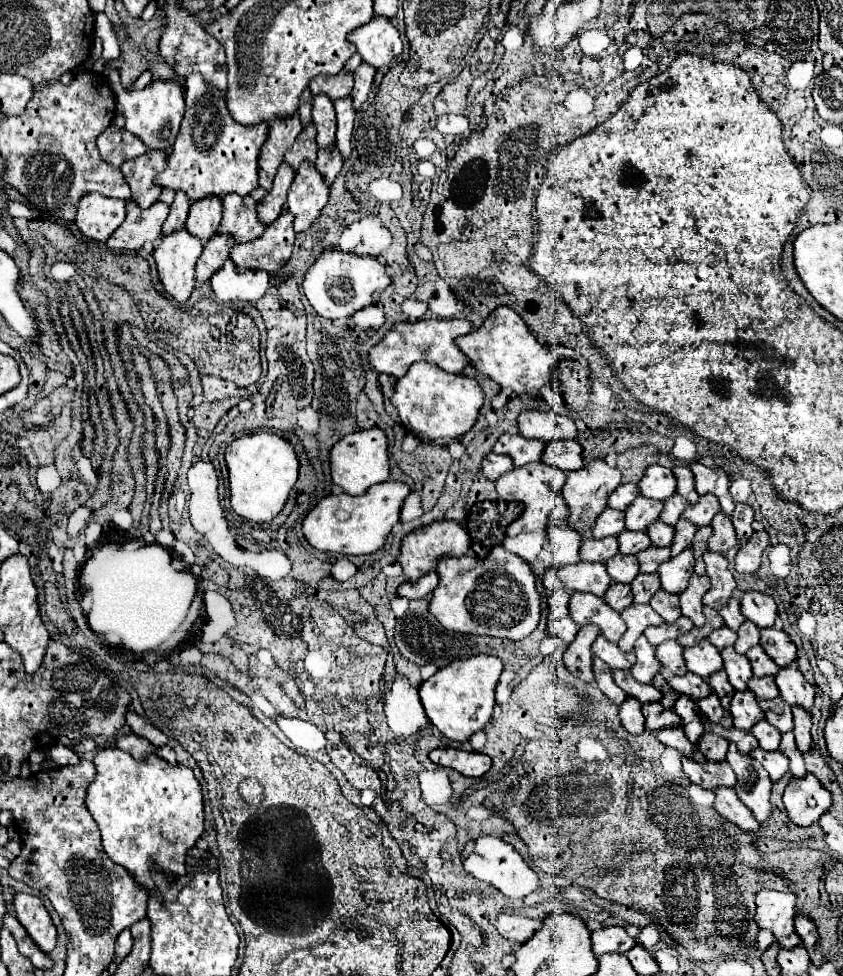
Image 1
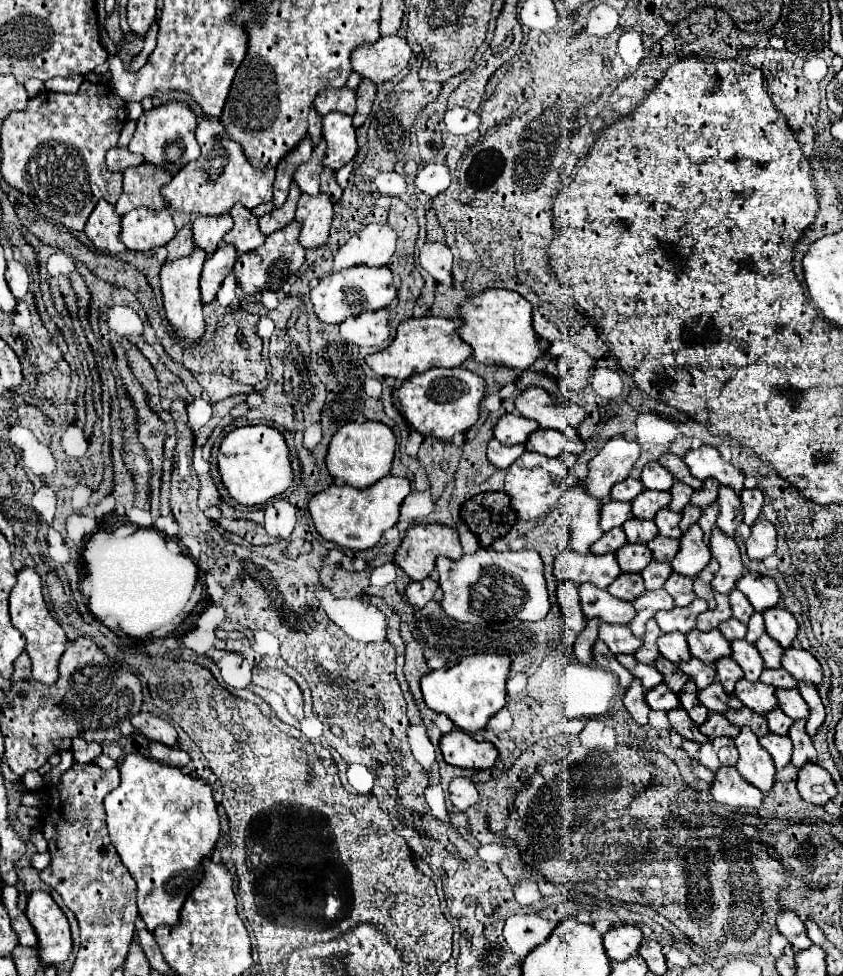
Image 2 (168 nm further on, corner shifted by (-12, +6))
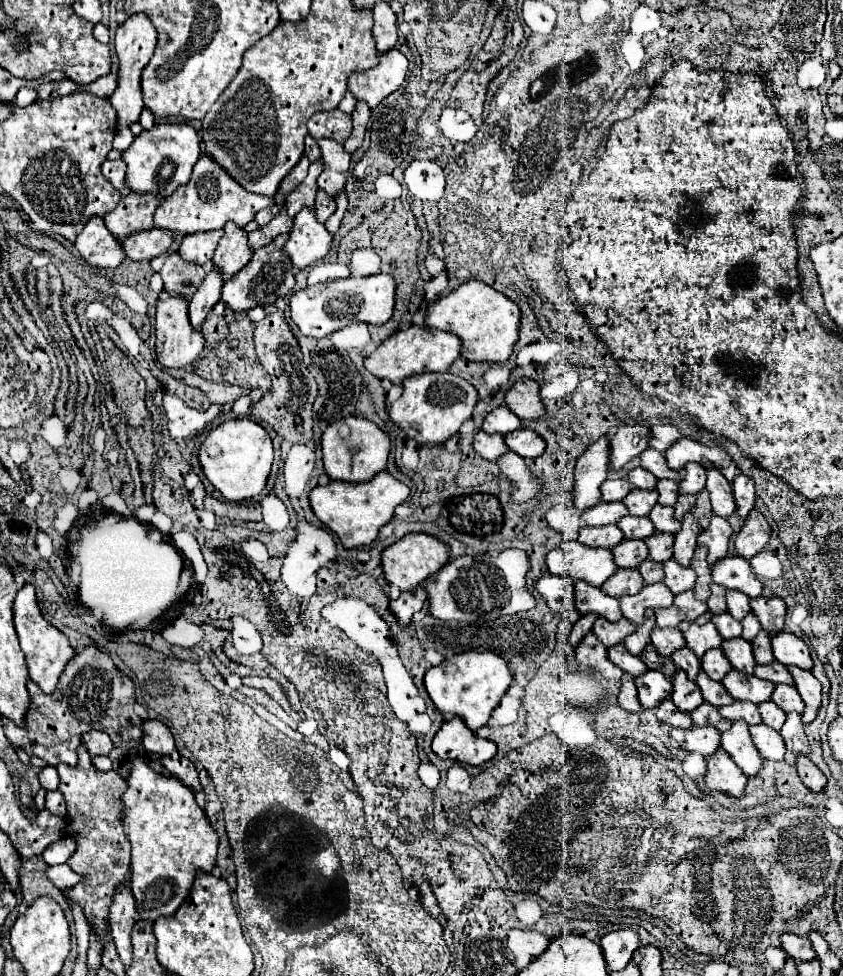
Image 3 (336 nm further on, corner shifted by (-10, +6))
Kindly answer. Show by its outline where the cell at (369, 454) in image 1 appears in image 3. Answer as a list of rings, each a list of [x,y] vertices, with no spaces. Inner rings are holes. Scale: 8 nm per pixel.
[[[349,416],[341,420],[339,424],[327,426],[323,432],[323,466],[331,480],[343,480],[343,482],[367,482],[375,478],[375,474],[383,472],[387,468],[387,458],[391,450],[389,436],[371,420]]]

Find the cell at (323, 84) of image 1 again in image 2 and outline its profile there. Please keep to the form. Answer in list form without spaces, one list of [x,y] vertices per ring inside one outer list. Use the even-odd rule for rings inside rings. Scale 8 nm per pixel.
[[[349,88],[323,90],[315,98],[315,110],[319,116],[325,116],[329,112],[343,112],[343,114],[353,116],[355,114],[355,92]]]

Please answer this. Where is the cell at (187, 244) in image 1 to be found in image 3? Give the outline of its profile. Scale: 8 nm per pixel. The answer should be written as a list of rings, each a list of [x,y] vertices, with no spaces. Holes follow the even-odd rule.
[[[161,294],[157,300],[157,316],[155,316],[155,336],[157,336],[157,360],[165,368],[183,368],[193,364],[205,346],[205,338],[201,330],[195,330],[187,318],[189,314],[189,300],[181,294]]]

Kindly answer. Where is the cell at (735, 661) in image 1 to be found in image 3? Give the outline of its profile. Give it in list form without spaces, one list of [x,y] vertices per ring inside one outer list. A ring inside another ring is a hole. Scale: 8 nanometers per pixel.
[[[731,638],[731,640],[723,640],[721,644],[727,660],[731,662],[731,666],[739,672],[745,674],[753,674],[755,668],[755,658],[753,658],[753,648],[747,640],[743,638]]]

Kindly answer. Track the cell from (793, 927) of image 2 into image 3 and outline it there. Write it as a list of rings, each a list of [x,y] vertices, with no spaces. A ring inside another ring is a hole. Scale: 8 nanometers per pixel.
[[[781,934],[781,948],[795,960],[813,960],[815,958],[815,950],[809,942],[809,938],[805,936],[797,936],[797,934]]]

